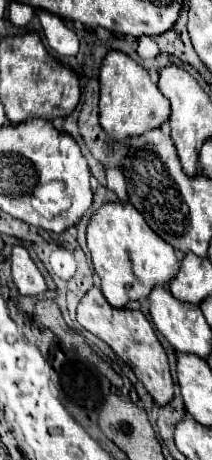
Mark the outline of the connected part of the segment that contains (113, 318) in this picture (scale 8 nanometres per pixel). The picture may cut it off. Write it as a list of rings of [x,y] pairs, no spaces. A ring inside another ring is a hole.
[[[92,287],[80,301],[78,305],[78,323],[90,331],[92,335],[100,337],[104,343],[112,347],[112,351],[134,371],[134,375],[142,381],[146,387],[148,395],[154,399],[158,405],[168,405],[174,397],[174,381],[170,375],[170,365],[164,347],[154,335],[152,325],[148,319],[142,315],[142,311],[124,311],[124,309],[114,309],[108,305],[104,299],[102,291],[98,287]]]

